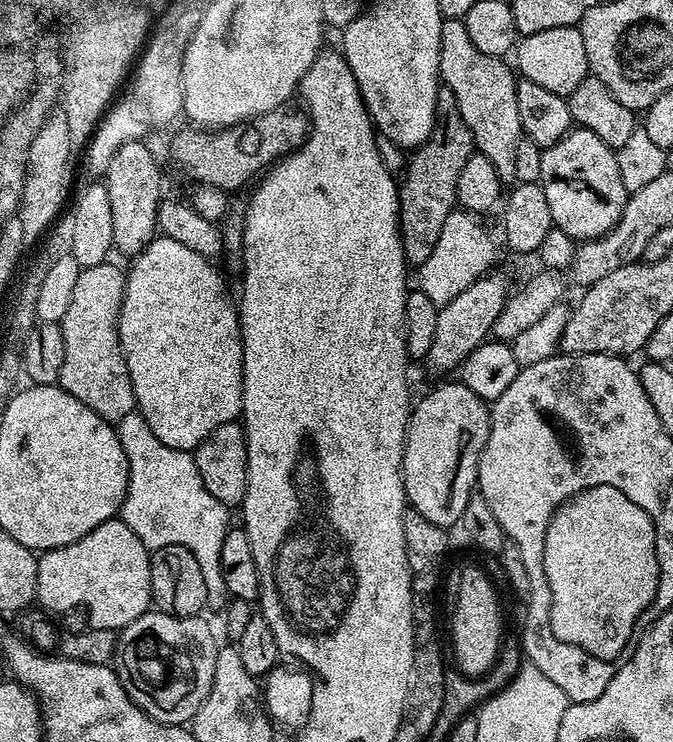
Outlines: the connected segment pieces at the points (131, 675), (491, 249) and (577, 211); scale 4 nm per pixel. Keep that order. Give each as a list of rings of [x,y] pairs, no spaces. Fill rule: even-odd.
[[[149,610],[119,629],[114,657],[116,677],[122,682],[130,699],[159,724],[187,725],[194,718],[198,706],[202,706],[206,694],[210,694],[218,643],[211,626],[204,619],[203,615],[171,616],[165,612]]]
[[[453,210],[442,226],[442,234],[438,234],[438,242],[434,242],[434,251],[424,264],[419,265],[419,291],[430,298],[437,306],[449,304],[466,286],[474,283],[479,276],[487,276],[496,260],[496,244],[488,237],[488,232],[479,224],[475,215],[463,210]]]
[[[578,127],[569,130],[562,139],[554,142],[554,146],[543,149],[542,174],[538,183],[546,194],[546,202],[550,205],[550,218],[553,225],[577,242],[606,235],[618,222],[630,195],[622,182],[614,149],[606,146],[606,142],[598,138],[598,134],[590,134],[590,130]]]

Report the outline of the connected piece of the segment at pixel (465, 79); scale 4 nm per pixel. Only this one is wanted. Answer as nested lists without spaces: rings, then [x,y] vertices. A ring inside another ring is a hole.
[[[445,20],[440,35],[439,79],[443,87],[449,88],[454,94],[462,122],[470,126],[475,151],[490,158],[501,185],[508,186],[516,180],[514,153],[518,151],[518,142],[522,138],[522,122],[518,118],[518,76],[504,63],[499,56],[482,54],[482,50],[470,42],[470,34],[466,34],[463,20]]]

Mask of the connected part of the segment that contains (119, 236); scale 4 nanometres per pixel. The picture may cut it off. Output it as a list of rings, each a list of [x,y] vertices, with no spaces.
[[[144,140],[126,142],[110,158],[106,183],[110,194],[110,211],[114,213],[114,248],[117,253],[135,257],[157,235],[156,215],[160,209],[160,168],[156,156]]]

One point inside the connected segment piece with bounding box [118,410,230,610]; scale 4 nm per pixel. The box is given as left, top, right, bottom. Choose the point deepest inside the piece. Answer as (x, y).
(167, 504)

